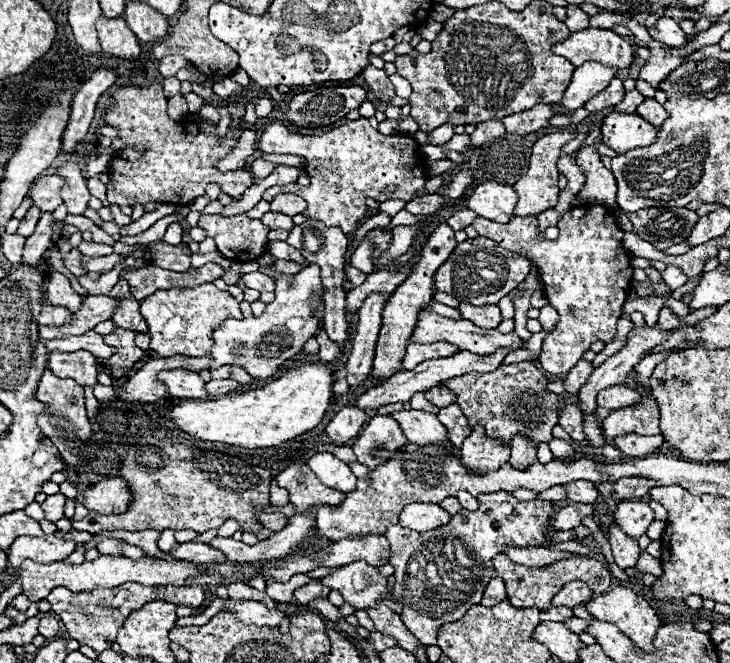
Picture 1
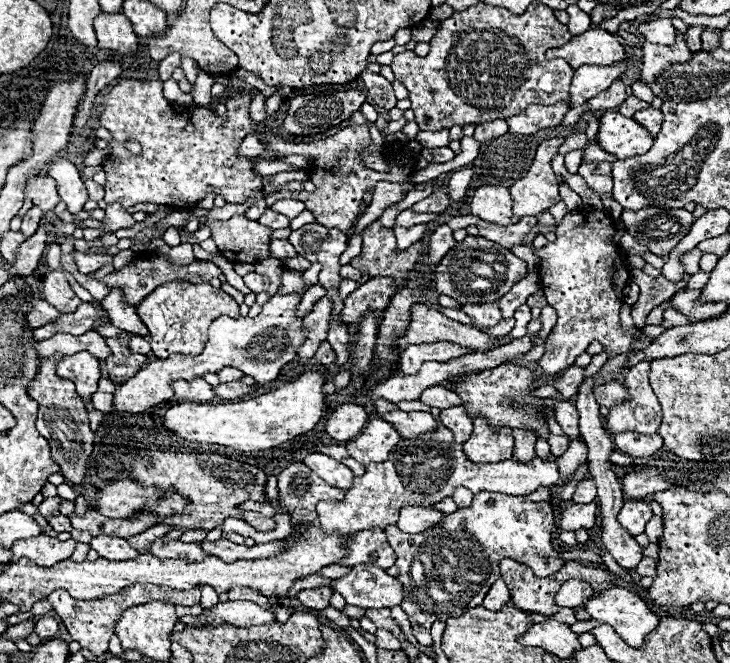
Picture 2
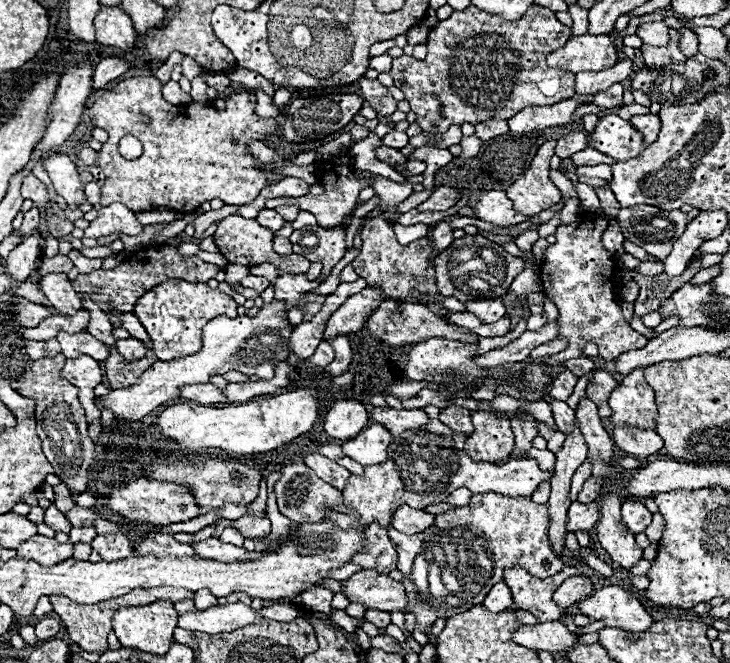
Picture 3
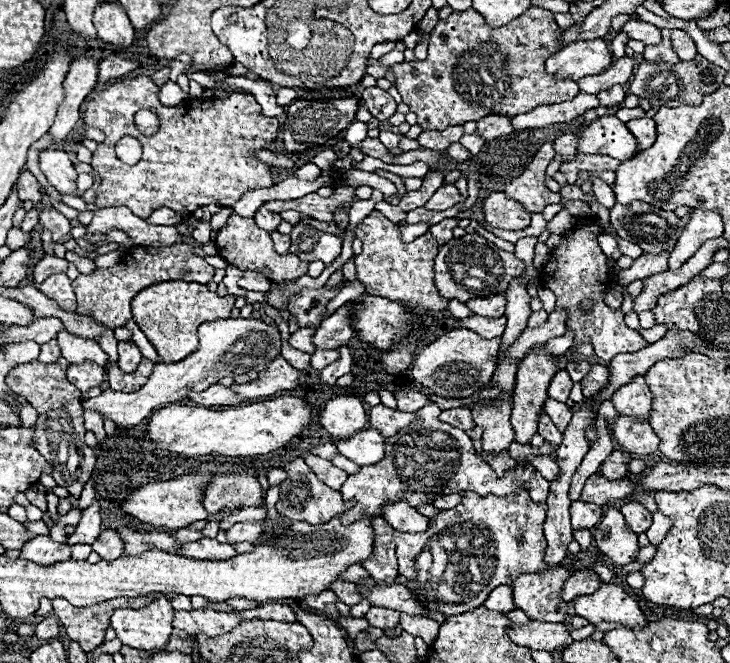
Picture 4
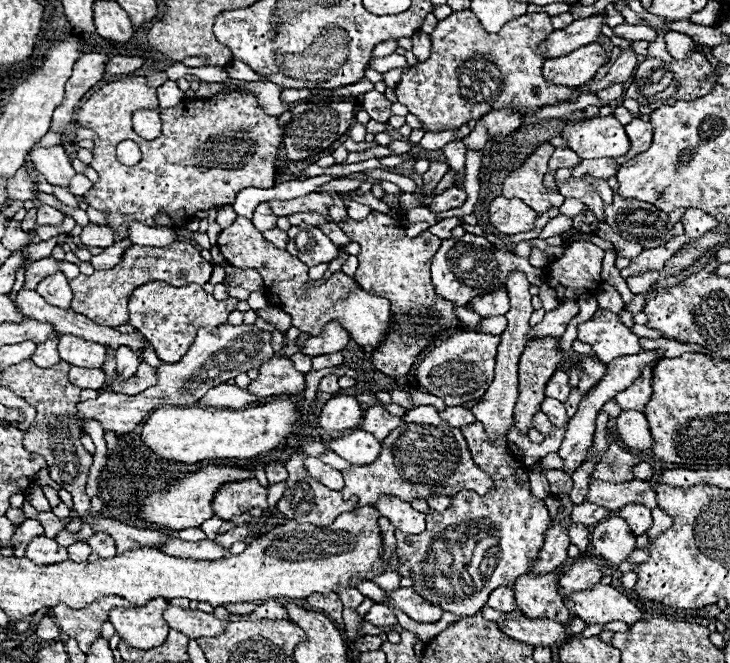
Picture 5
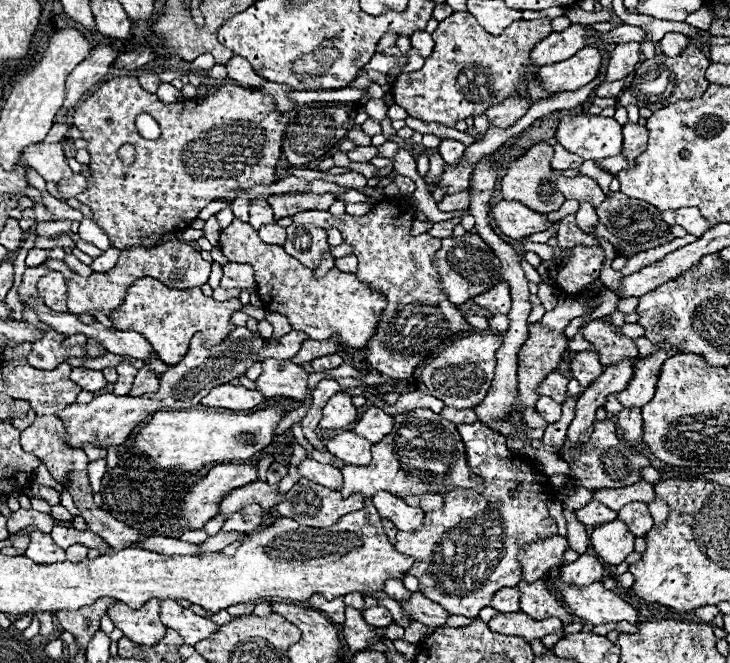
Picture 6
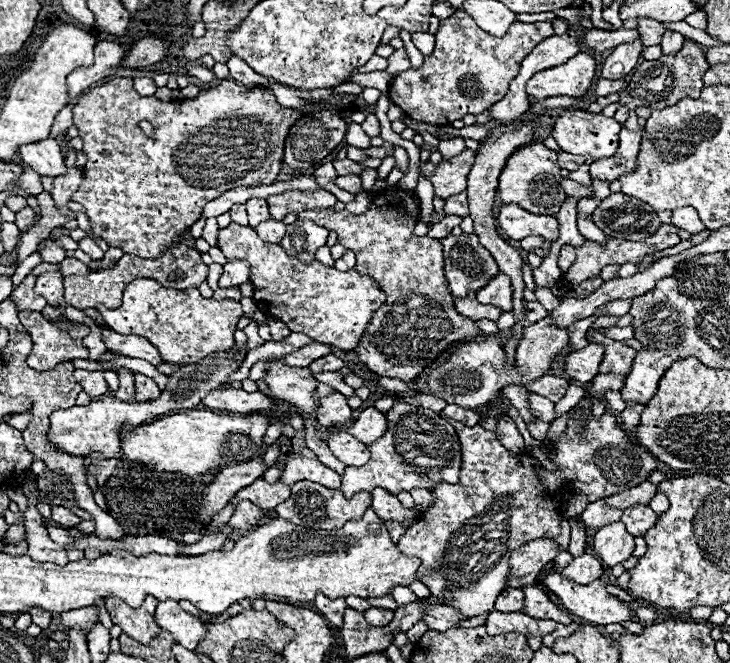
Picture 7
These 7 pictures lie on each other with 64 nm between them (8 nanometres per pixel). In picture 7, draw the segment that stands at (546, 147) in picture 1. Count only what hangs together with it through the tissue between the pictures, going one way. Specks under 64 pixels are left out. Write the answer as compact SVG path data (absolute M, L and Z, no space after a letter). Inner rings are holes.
M536 142L536 144L528 144L524 148L516 150L508 158L508 162L498 178L498 192L500 192L500 198L504 204L520 204L528 212L556 214L566 200L566 194L560 188L560 182L562 182L562 176L556 166L556 152L546 148L542 142Z

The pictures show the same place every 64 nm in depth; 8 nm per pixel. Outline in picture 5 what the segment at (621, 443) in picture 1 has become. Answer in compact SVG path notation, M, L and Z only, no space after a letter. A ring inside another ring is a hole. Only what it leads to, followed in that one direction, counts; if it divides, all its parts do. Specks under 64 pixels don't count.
M636 410L622 412L616 418L616 432L622 444L634 452L652 450L652 434L646 422L646 416Z

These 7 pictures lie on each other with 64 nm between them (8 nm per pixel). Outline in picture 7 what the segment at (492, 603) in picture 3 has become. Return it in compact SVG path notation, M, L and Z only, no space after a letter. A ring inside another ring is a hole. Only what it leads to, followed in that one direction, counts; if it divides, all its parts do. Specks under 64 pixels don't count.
M506 588L498 594L494 610L498 612L520 612L524 606L524 594L520 588Z

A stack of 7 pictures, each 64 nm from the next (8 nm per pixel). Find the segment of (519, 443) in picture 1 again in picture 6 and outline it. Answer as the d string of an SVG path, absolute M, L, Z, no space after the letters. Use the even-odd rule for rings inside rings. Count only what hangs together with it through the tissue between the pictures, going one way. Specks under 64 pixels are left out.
M532 324L528 330L530 336L518 354L518 396L520 408L534 410L540 398L538 386L558 368L568 340L564 332L552 332L540 324Z

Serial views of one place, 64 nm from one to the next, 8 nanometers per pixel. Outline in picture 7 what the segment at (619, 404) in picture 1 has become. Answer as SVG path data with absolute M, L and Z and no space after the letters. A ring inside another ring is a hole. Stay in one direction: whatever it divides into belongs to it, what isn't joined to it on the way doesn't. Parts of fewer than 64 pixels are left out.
M588 344L586 348L576 350L564 358L566 372L570 374L572 380L580 384L588 384L598 374L602 356L604 356L604 348L600 344Z

